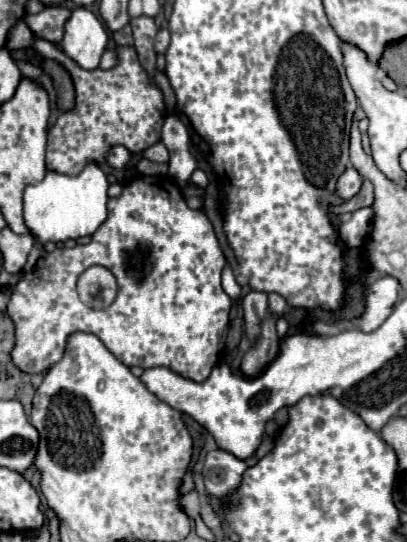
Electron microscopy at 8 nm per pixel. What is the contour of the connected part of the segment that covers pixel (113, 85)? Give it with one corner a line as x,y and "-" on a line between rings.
34,35
34,49
44,59
58,61
70,73
76,89
76,107
62,113
48,131
46,167
50,171
78,175
88,163
104,163
114,145
124,145
132,153
142,153
160,141
160,129
166,117
162,91
140,65
134,47
116,45
114,51
118,63
108,71
84,71
82,67
76,67
76,63
72,63
72,59
68,59
54,43
38,35

